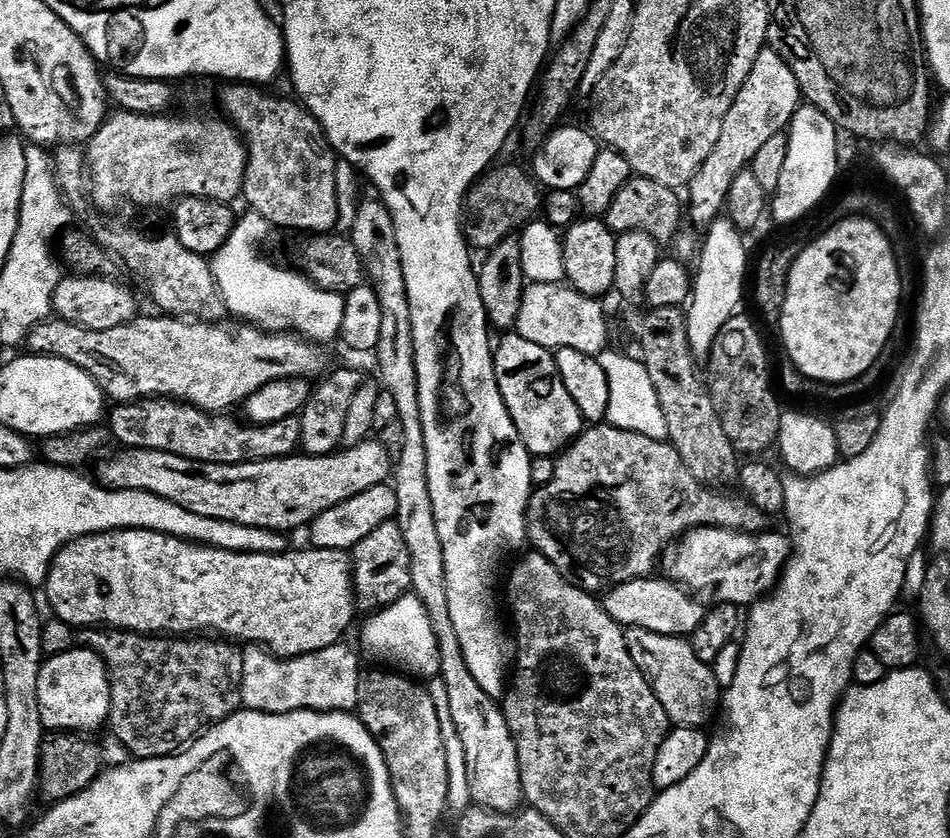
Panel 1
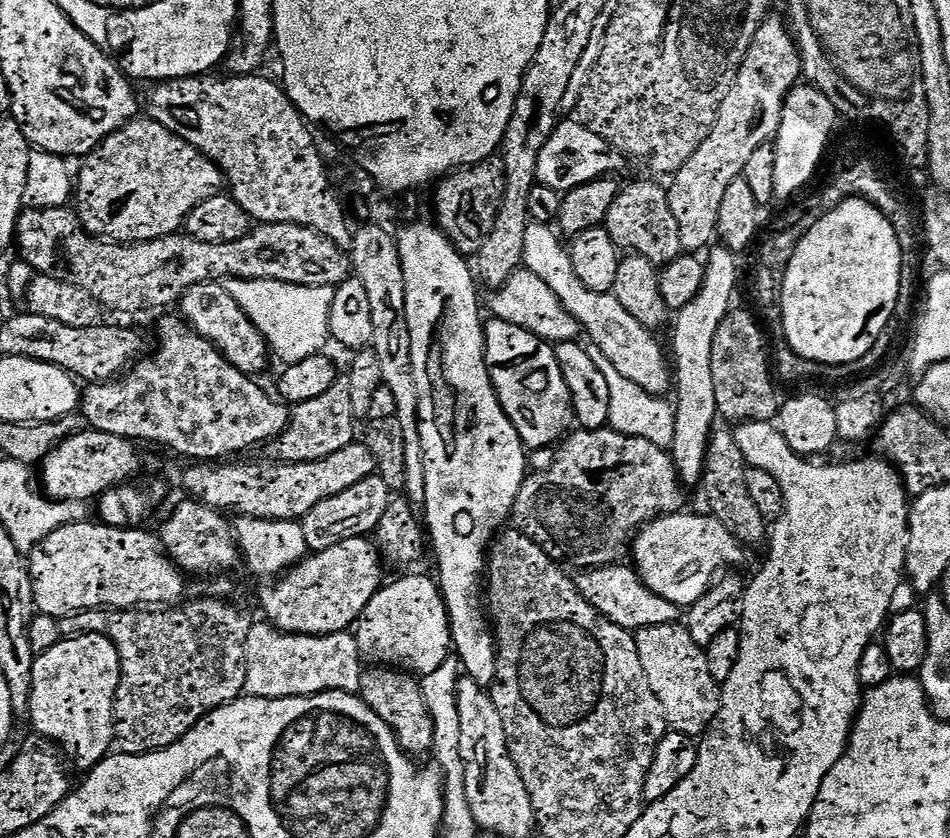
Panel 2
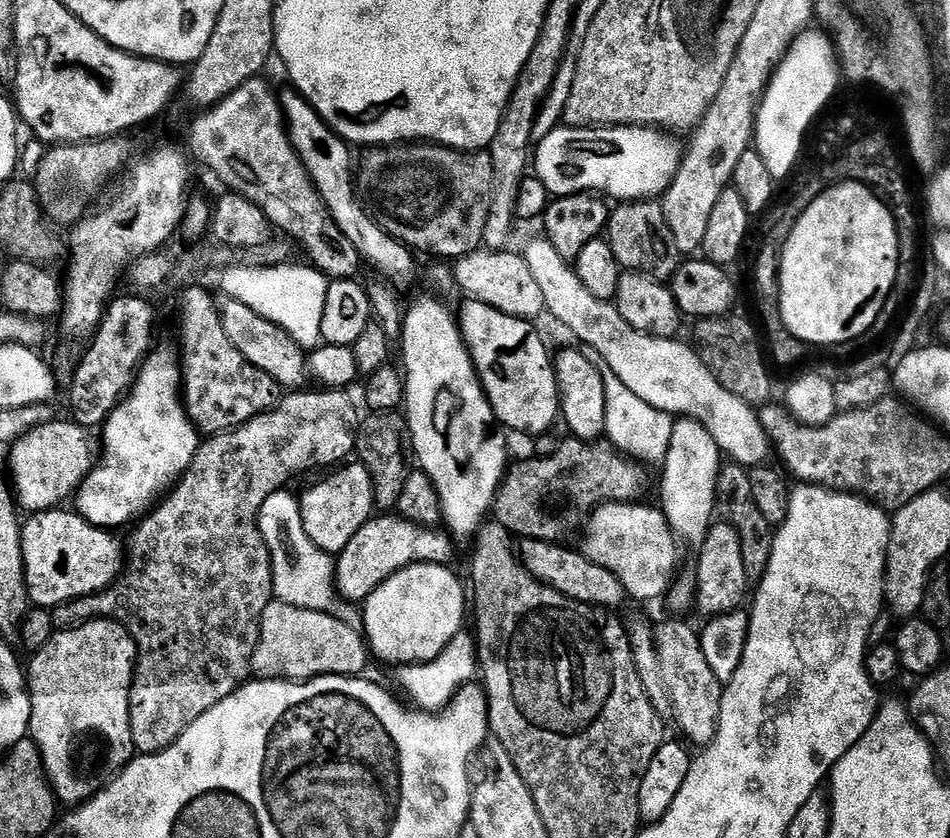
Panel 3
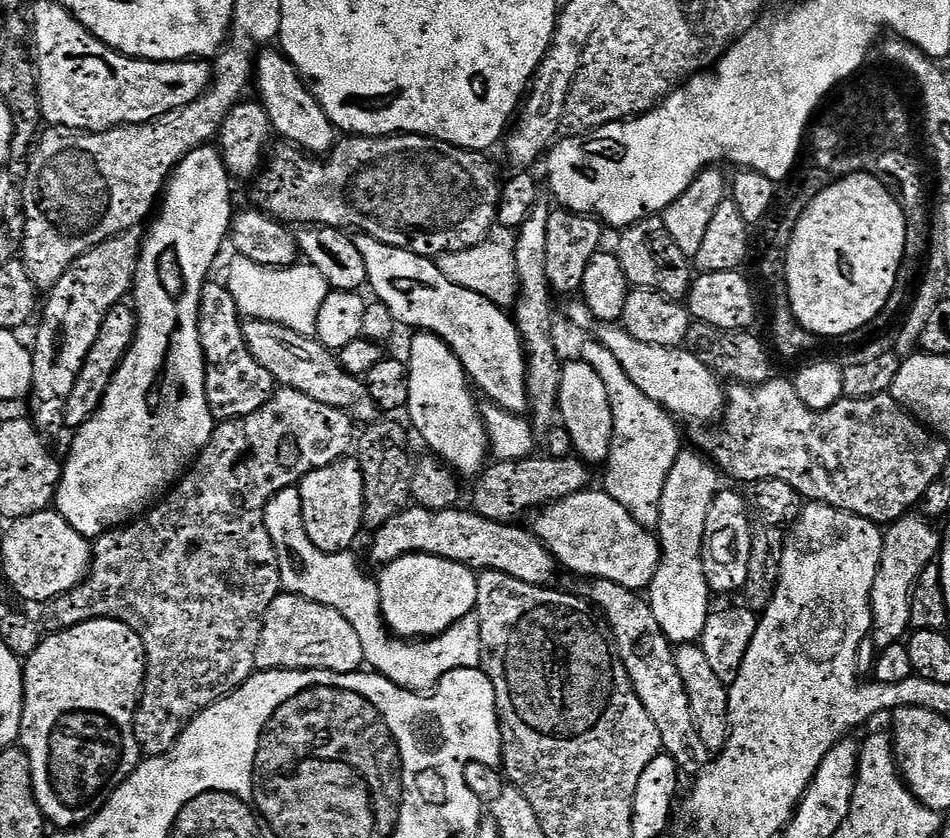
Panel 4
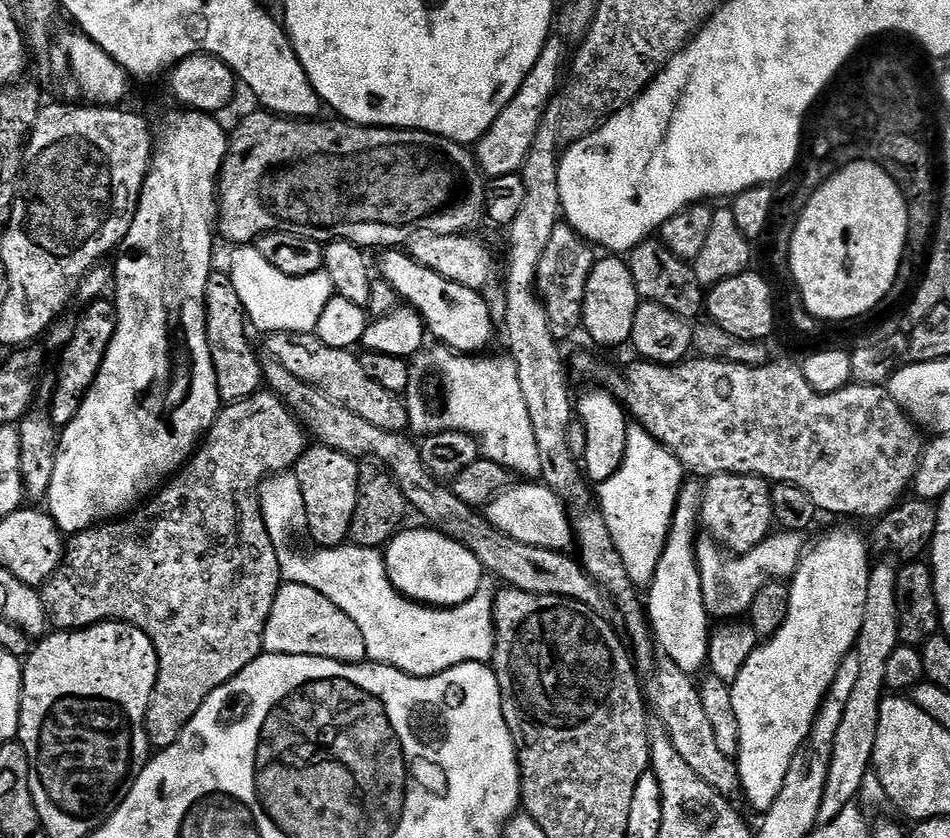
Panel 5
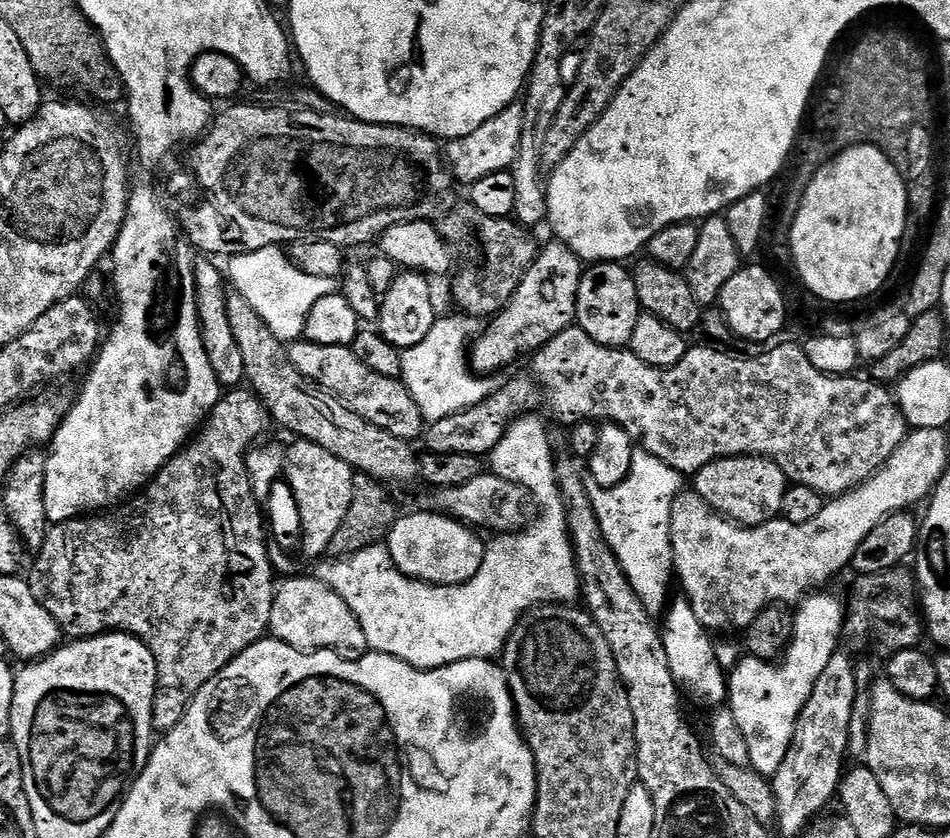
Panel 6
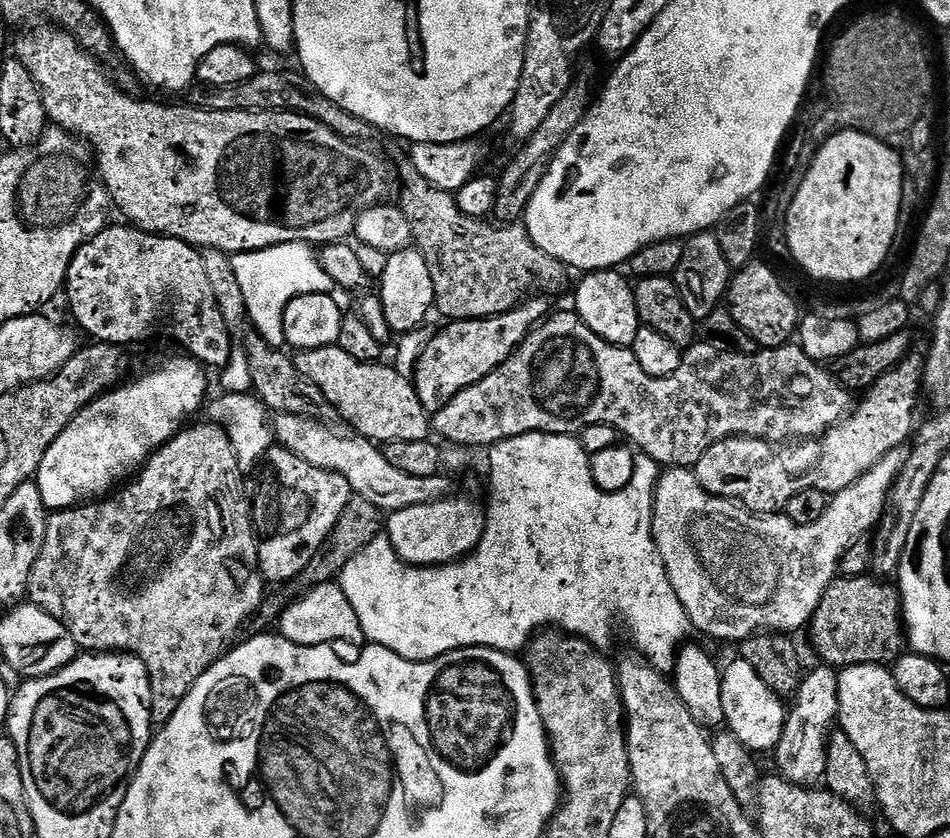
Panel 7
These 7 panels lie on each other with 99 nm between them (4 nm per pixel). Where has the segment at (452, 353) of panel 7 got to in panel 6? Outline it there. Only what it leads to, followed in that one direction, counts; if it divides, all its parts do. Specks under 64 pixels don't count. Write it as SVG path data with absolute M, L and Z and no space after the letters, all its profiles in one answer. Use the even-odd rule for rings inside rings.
M551 242L539 249L536 253L536 261L525 274L524 281L518 286L514 298L503 312L497 312L487 321L488 329L481 331L470 344L470 367L476 374L492 374L488 372L500 372L508 368L519 356L535 354L550 342L550 338L558 338L562 330L573 327L576 324L576 307L578 306L578 286L584 276L585 265L578 254L570 250L570 246L559 242Z

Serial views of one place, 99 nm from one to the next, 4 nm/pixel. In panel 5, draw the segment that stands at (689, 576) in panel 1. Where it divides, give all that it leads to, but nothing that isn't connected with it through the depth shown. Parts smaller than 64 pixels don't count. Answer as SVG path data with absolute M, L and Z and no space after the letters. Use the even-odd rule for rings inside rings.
M543 482L516 483L503 488L489 504L483 506L483 517L502 534L514 538L514 542L526 542L526 546L549 548L552 552L571 549L574 544L574 537L570 512L554 494L554 490L550 490Z

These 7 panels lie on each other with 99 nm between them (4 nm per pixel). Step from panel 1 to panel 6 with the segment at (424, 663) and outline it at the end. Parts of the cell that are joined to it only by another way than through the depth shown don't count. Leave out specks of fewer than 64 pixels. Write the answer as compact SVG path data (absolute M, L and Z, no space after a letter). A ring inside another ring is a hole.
M425 510L401 515L390 530L386 547L402 574L427 584L465 584L478 574L484 557L485 541L475 535L479 536L469 525L453 520L451 516Z

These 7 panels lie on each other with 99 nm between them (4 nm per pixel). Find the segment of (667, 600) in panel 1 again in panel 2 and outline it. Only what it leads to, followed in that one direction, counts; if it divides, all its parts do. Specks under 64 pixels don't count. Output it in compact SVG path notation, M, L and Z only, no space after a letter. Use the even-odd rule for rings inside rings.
M620 567L586 568L579 573L580 577L575 577L577 590L582 598L586 598L586 602L590 602L590 606L594 606L594 610L598 610L610 622L629 630L674 624L681 619L682 612L678 605L654 594L654 590L644 585L631 567Z

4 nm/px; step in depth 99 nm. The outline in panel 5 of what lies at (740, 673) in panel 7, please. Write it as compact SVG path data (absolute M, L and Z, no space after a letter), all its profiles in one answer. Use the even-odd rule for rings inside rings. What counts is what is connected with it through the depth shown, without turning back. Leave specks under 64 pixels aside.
M828 532L800 558L795 574L790 578L789 613L781 628L765 639L746 658L742 674L730 685L734 698L734 714L738 714L740 735L740 787L742 796L764 814L774 806L786 781L794 756L805 744L819 708L823 704L838 668L848 652L853 651L862 630L862 614L866 614L866 590L870 571L870 544L856 532Z

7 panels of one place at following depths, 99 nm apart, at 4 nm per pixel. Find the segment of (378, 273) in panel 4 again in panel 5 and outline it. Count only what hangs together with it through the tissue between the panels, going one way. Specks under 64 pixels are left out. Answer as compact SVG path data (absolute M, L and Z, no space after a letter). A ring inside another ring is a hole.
M392 250L381 256L384 257L380 260L380 268L378 264L379 275L394 288L407 307L414 309L423 318L424 327L430 333L431 339L433 336L434 339L441 340L445 349L456 354L480 354L487 349L484 347L492 340L492 312L477 289L458 286L458 282L450 282L442 278L442 274L434 274L434 270L419 264L407 251Z

